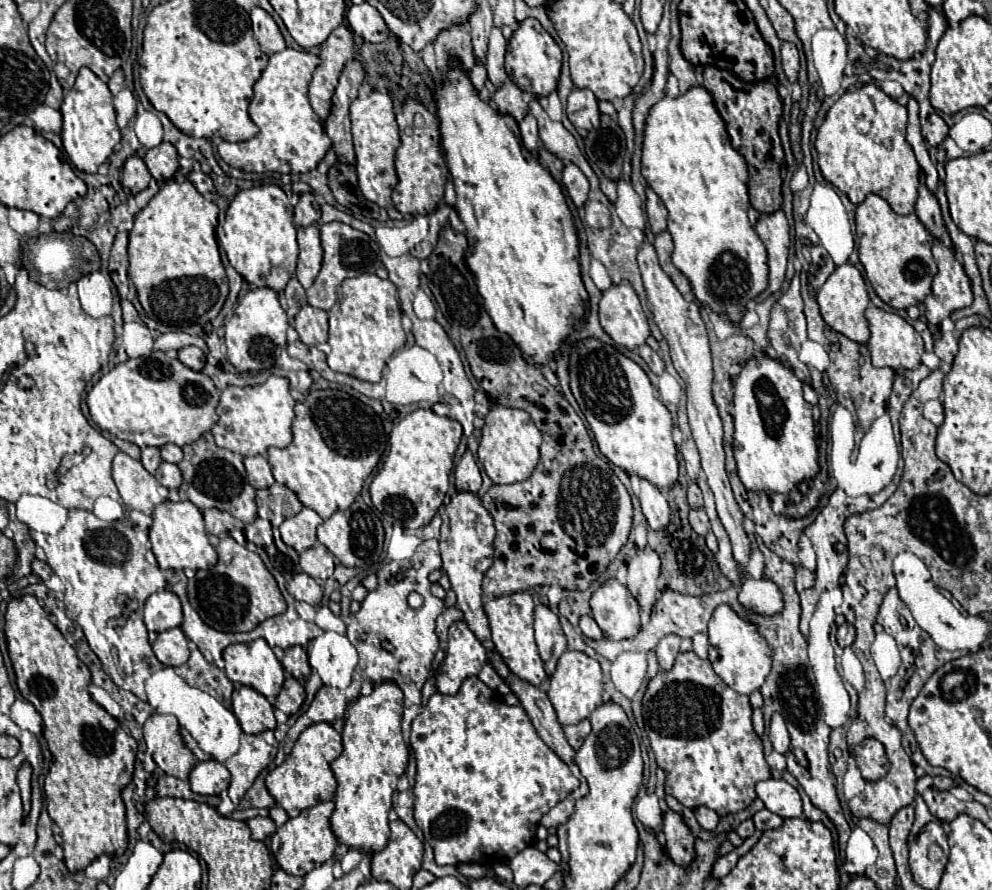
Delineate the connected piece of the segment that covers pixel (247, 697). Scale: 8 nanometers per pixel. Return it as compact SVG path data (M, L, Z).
M235 685L233 713L245 733L259 735L267 729L275 729L275 715L271 703L257 691L245 685Z

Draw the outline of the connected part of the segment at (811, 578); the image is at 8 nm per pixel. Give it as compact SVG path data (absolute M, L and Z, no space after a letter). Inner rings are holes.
M797 567L797 577L795 577L795 583L797 583L797 591L803 591L803 589L811 589L815 585L815 575L805 569L805 567Z

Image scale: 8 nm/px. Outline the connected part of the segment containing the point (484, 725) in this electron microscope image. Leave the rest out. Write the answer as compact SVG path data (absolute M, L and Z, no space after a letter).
M469 677L463 681L461 689L455 695L443 695L443 693L433 693L429 703L423 707L423 713L419 713L413 723L411 723L411 737L409 743L415 751L417 757L417 777L415 777L415 821L421 827L425 841L433 847L435 851L435 861L437 865L459 865L459 863L479 863L483 867L491 867L495 863L505 863L509 859L513 859L513 855L517 855L517 851L523 851L525 847L535 843L535 831L537 825L541 821L541 817L555 807L561 797L565 799L565 795L569 795L571 791L575 791L579 787L579 779L573 777L571 769L545 745L545 741L537 735L531 719L527 717L523 707L511 707L503 701L503 697L489 689L479 677Z

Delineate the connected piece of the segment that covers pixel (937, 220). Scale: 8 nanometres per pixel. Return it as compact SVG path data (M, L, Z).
M921 177L921 185L919 185L919 199L915 203L915 215L927 227L927 231L931 233L933 239L941 239L945 235L945 225L941 219L939 203L937 203L935 195L929 195L929 189L923 183L923 177Z

